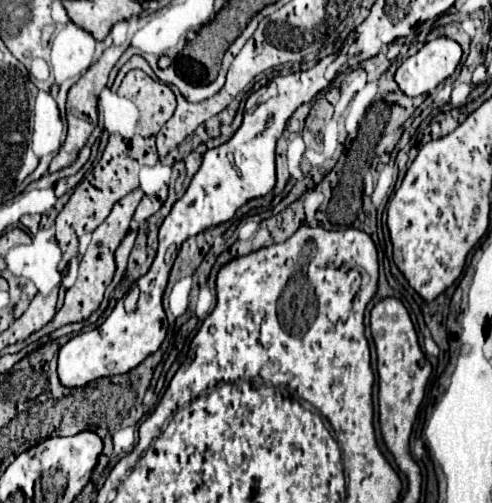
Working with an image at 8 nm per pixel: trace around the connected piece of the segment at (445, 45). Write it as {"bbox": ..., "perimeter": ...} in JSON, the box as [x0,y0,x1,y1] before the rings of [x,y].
{"bbox":[396,38,462,96],"perimeter":[[[450,38],[428,42],[416,56],[410,56],[396,70],[396,82],[408,96],[420,96],[434,90],[454,74],[462,60],[462,46]]]}

